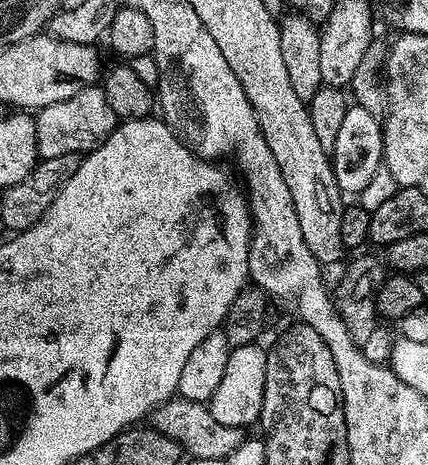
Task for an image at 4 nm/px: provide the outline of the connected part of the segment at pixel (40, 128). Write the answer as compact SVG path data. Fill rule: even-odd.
M97 84L83 87L79 92L75 92L75 96L59 100L59 104L43 107L36 111L35 117L38 159L68 154L84 155L101 142L105 142L109 133L119 124L117 114L111 112L111 104L107 104L104 89Z

